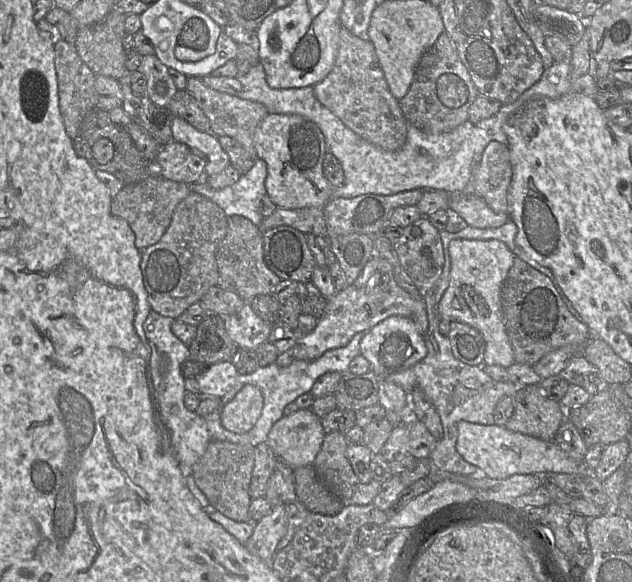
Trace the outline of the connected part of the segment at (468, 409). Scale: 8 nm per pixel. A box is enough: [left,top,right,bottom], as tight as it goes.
[385,219,577,478]

